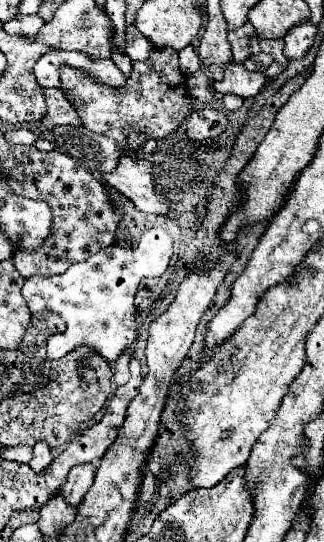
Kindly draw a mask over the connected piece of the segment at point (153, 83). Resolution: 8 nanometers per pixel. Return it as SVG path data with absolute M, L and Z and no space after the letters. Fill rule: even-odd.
M153 49L147 61L135 61L131 79L121 89L97 85L81 71L69 67L61 67L61 77L69 89L69 97L73 97L73 107L81 113L83 125L95 133L113 137L127 155L139 151L149 139L163 139L167 133L177 131L187 113L191 113L191 95L187 93L173 49Z

